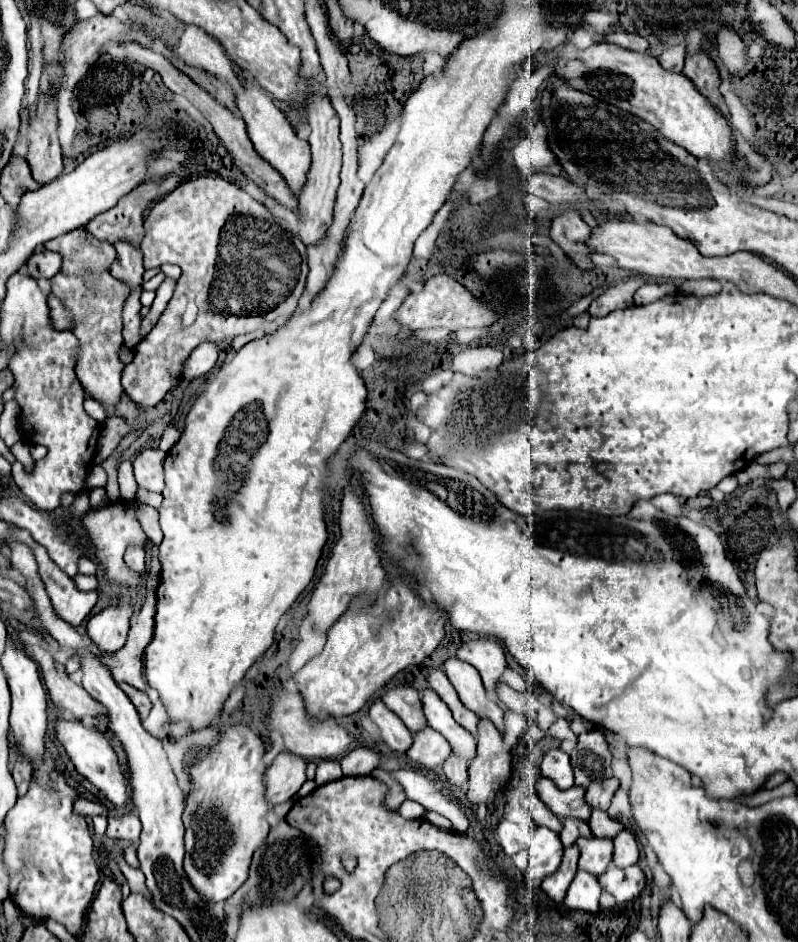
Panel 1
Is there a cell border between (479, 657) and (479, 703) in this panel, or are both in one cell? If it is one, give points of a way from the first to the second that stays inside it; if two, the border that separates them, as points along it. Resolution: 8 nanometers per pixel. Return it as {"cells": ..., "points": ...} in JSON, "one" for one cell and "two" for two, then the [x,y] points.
{"cells":"two","points":[[456,657],[477,669],[488,697],[498,702]]}

